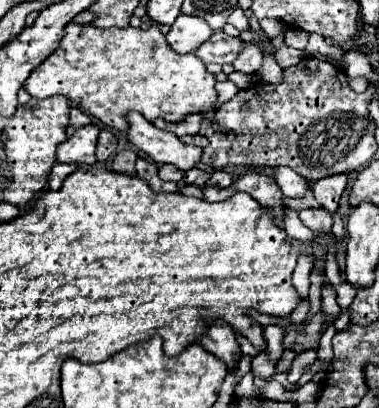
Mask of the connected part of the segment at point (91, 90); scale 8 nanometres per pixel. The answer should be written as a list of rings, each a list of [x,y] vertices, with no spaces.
[[[70,22],[70,24],[66,26],[66,34],[64,34],[64,38],[60,40],[58,48],[56,48],[40,66],[36,66],[36,70],[34,70],[34,72],[28,76],[28,80],[24,82],[24,90],[26,90],[30,96],[34,96],[34,98],[48,98],[48,96],[54,96],[54,94],[66,96],[74,106],[78,106],[78,108],[82,106],[82,110],[84,110],[86,114],[98,118],[102,124],[126,132],[126,130],[128,130],[128,122],[126,122],[124,114],[130,112],[130,110],[140,112],[148,122],[154,122],[156,118],[162,118],[162,120],[166,120],[166,122],[180,122],[186,114],[202,114],[204,118],[210,118],[210,120],[212,120],[212,118],[214,118],[214,100],[218,98],[218,94],[216,94],[216,90],[214,90],[214,84],[216,84],[216,78],[214,78],[214,74],[210,74],[210,72],[206,70],[204,62],[202,62],[196,54],[176,54],[176,52],[168,46],[166,36],[158,30],[158,26],[150,26],[150,28],[146,28],[146,30],[142,30],[142,28],[132,28],[132,26],[128,26],[128,28],[106,28],[106,30],[102,30],[102,28],[96,28],[96,26],[92,26],[92,24],[84,24],[84,26],[82,26],[82,24]]]

